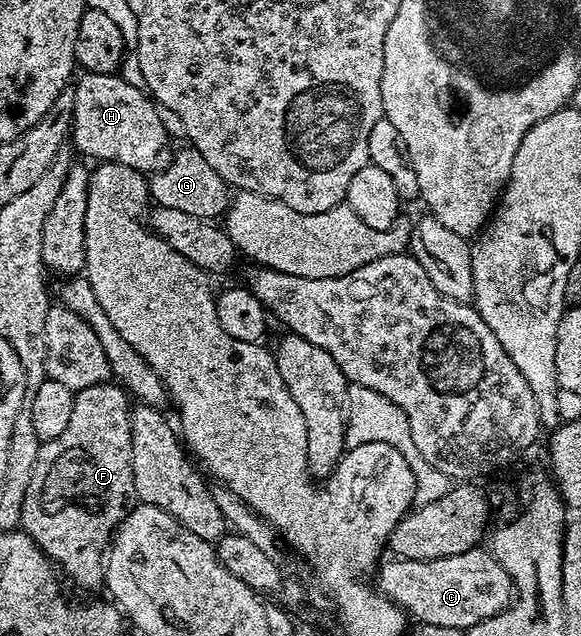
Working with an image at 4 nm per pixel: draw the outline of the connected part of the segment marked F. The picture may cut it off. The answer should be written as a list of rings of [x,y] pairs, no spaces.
[[[116,383],[75,390],[70,423],[66,423],[58,439],[43,442],[38,451],[30,487],[26,487],[26,499],[22,499],[20,529],[65,578],[73,577],[86,588],[99,590],[104,584],[106,550],[135,497],[129,394]]]

